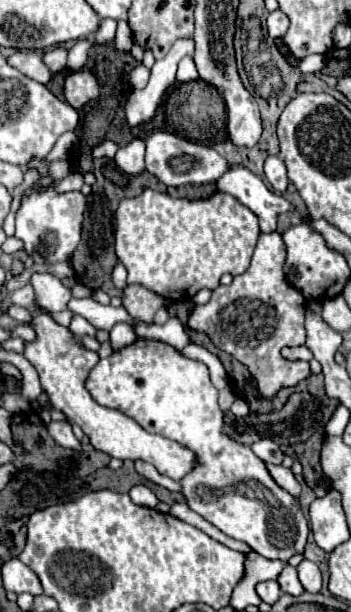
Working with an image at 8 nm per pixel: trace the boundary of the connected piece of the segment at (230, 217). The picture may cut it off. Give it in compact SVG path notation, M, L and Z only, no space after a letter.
M145 189L139 197L123 199L115 217L115 249L129 271L127 283L139 283L169 301L187 301L201 289L213 291L225 273L241 275L259 237L255 213L227 193L189 201Z

